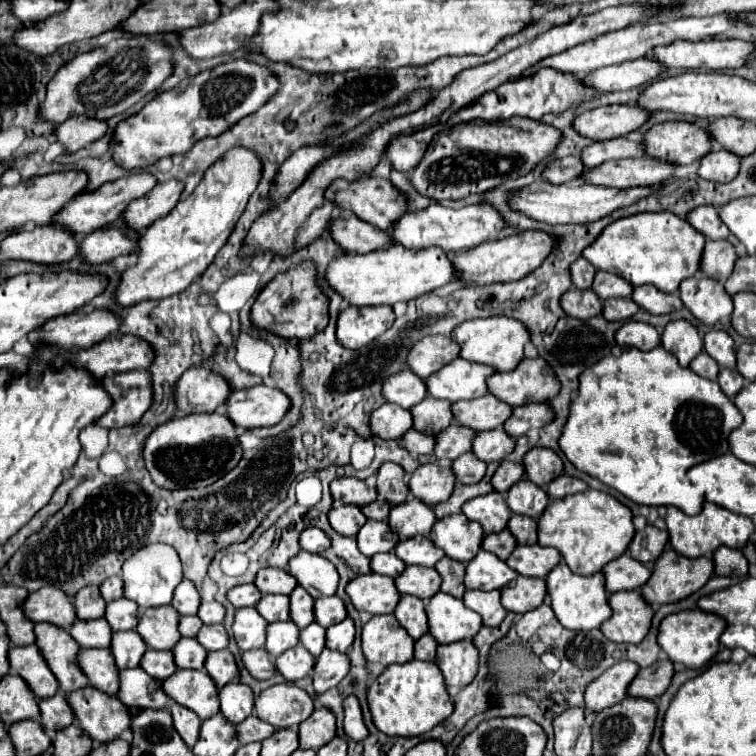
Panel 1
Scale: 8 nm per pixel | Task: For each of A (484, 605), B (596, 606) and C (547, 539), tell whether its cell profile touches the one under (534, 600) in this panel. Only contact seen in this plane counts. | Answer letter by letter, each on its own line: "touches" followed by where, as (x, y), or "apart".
A: touches (501, 601)
B: touches (547, 588)
C: apart

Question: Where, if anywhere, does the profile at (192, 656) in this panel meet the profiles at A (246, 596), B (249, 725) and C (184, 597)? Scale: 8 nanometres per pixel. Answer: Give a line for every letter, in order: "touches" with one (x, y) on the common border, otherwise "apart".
A: apart
B: apart
C: apart

